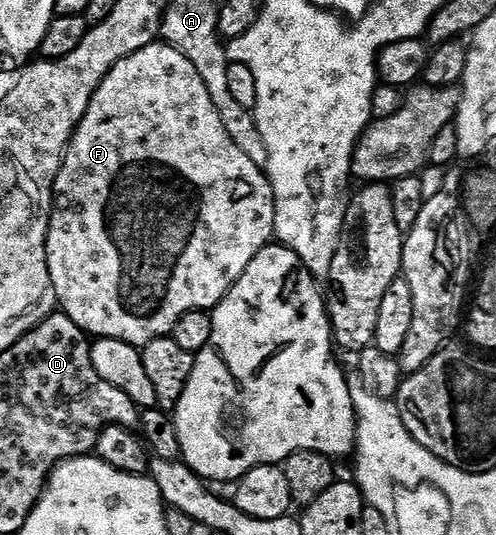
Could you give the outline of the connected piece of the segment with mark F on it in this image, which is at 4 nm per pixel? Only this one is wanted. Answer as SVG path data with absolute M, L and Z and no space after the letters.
M163 40L151 42L146 48L138 48L138 52L118 60L118 64L110 68L94 92L90 108L86 108L86 116L82 116L78 128L72 134L72 142L64 152L52 193L52 219L46 236L46 264L50 268L50 280L54 284L59 309L93 339L122 340L137 348L169 337L174 324L178 324L186 312L215 310L216 305L242 276L242 272L246 272L250 260L254 260L254 256L258 256L258 252L262 252L262 248L273 241L276 232L276 201L267 173L261 166L254 164L254 160L250 160L250 156L246 156L242 148L234 144L234 140L230 140L230 132L226 132L222 116L218 116L218 108L214 108L214 100L210 100L210 92L206 92L206 84L202 76L198 76L198 68L194 68L194 64L190 64L190 60L186 60L178 48L169 46Z

